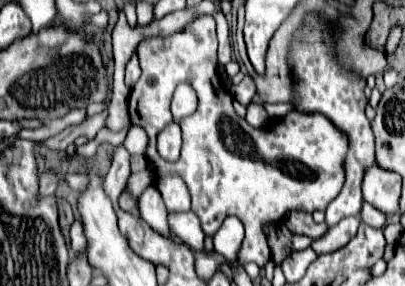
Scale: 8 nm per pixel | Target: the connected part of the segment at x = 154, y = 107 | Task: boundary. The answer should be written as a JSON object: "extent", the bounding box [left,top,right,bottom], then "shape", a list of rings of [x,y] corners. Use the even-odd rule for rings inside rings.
{"extent":[129,16,347,268],"shape":[[[199,16],[169,38],[141,40],[137,56],[143,74],[129,94],[129,116],[131,124],[143,126],[143,130],[147,128],[149,144],[145,158],[153,166],[153,180],[159,182],[167,174],[181,176],[185,180],[191,196],[191,210],[199,216],[207,236],[213,236],[219,230],[226,216],[237,216],[245,229],[238,253],[239,262],[242,265],[253,262],[260,268],[264,267],[271,258],[265,240],[266,224],[282,221],[289,212],[287,206],[293,206],[291,210],[305,212],[325,210],[339,194],[341,182],[345,180],[341,170],[347,146],[345,140],[337,134],[337,130],[333,130],[333,124],[327,118],[321,118],[321,114],[297,114],[295,110],[291,110],[285,118],[267,124],[269,134],[241,130],[241,118],[231,106],[231,94],[217,72],[217,36],[213,16]],[[181,82],[193,86],[199,106],[189,118],[179,122],[183,130],[181,158],[177,162],[167,162],[157,154],[155,140],[157,134],[173,120],[169,106],[173,92]],[[257,146],[269,146],[269,150],[257,150]],[[275,162],[277,166],[289,166],[289,170],[277,170]],[[267,186],[271,186],[271,196],[275,196],[275,200],[267,200]]]}

